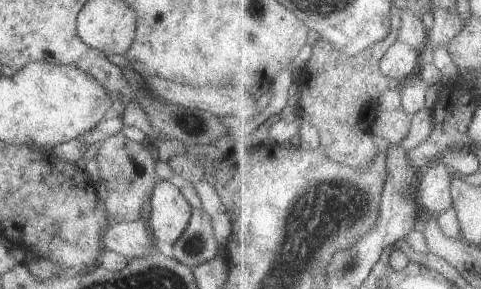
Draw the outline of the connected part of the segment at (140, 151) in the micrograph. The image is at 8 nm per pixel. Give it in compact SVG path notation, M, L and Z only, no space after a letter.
M108 134L101 141L95 159L99 162L101 180L107 184L108 197L105 200L107 215L126 222L142 218L142 204L151 197L158 181L154 170L157 161L155 152L146 148L145 143L128 140L121 134Z

